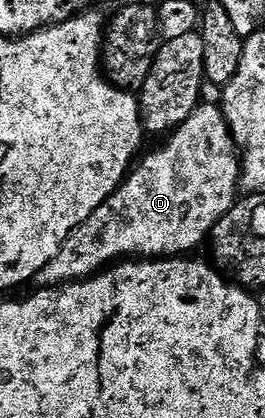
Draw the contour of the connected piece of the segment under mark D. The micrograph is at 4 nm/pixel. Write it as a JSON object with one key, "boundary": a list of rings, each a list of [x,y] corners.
{"boundary":[[[197,109],[193,111],[191,117],[187,119],[185,123],[181,123],[179,127],[175,128],[171,138],[172,137],[173,139],[170,140],[165,147],[160,147],[153,153],[152,159],[146,160],[140,168],[137,166],[135,170],[125,178],[124,182],[117,187],[116,192],[113,193],[110,198],[81,225],[81,227],[74,229],[74,233],[70,233],[70,237],[62,245],[62,249],[36,274],[35,282],[39,284],[41,288],[56,289],[65,283],[83,281],[97,274],[101,269],[123,260],[125,257],[180,257],[185,253],[195,252],[192,250],[194,250],[203,239],[205,242],[205,239],[211,236],[213,229],[216,228],[217,221],[237,202],[238,194],[236,195],[236,187],[238,191],[242,183],[242,165],[238,160],[236,147],[233,140],[230,138],[230,132],[225,124],[224,116],[219,110],[203,111],[203,109]]]}

